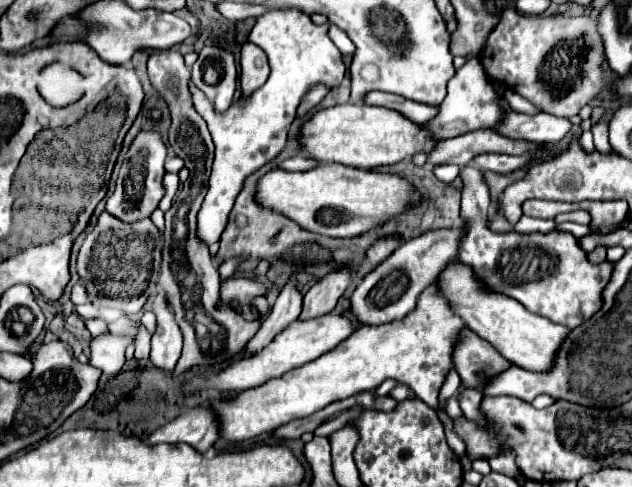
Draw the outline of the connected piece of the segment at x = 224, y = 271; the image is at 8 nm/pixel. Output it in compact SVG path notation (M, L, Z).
M232 258L221 263L218 267L220 279L223 280L223 279L231 277L232 274L234 274L236 268L242 262L243 262L243 259L241 258Z

